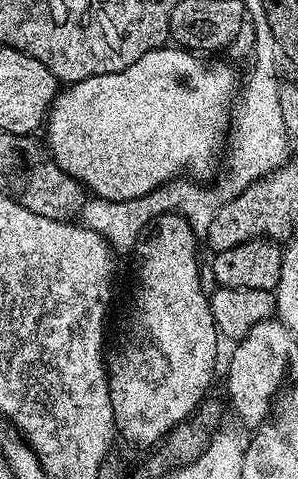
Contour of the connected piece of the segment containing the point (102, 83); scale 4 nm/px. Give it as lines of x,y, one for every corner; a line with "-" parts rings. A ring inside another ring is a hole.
184,48
169,49
147,52
147,56
139,56
135,64
119,72
66,85
49,109
48,151
55,164
81,182
90,195
107,200
135,200
166,182
180,179
184,170
190,170
197,180
212,179
218,173
227,146
231,111
239,94
239,78
237,82
236,72
221,62
208,66
201,59
204,57
196,53

